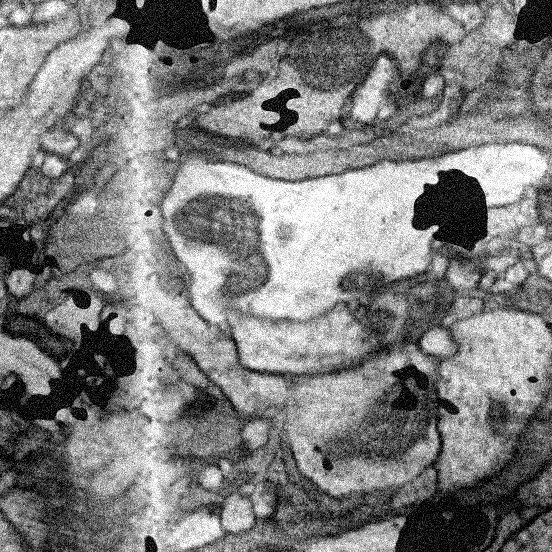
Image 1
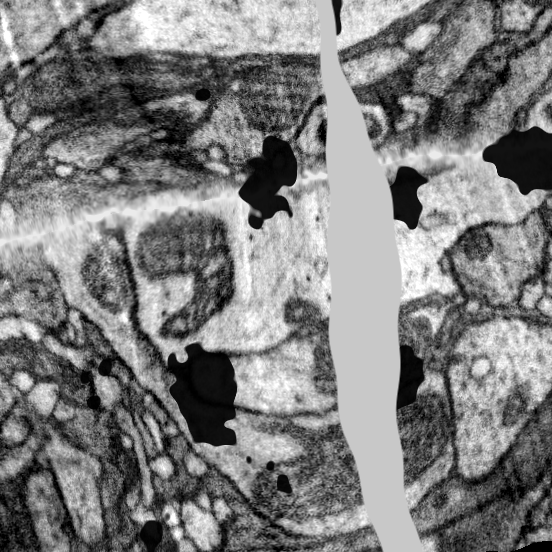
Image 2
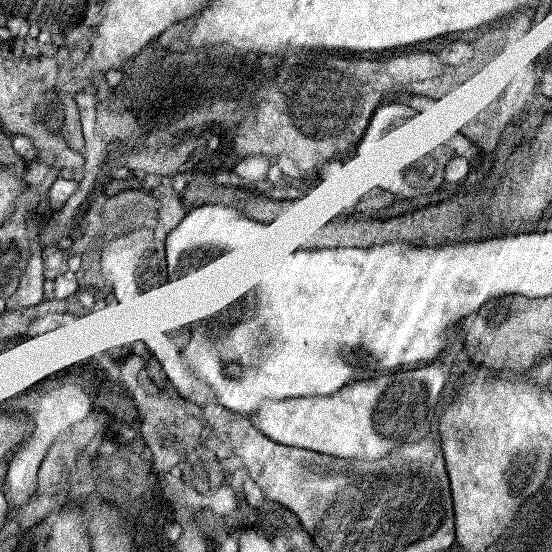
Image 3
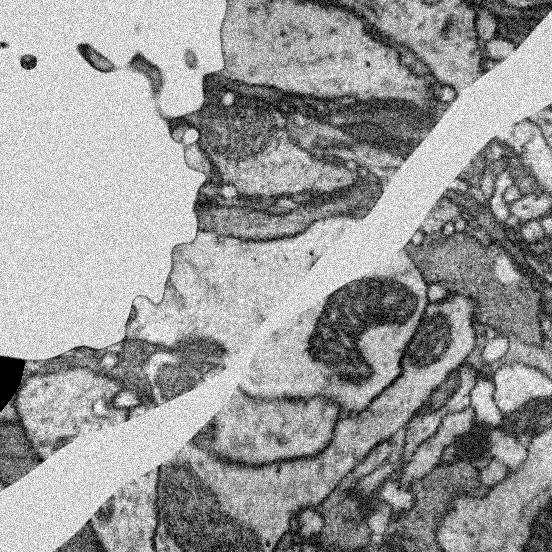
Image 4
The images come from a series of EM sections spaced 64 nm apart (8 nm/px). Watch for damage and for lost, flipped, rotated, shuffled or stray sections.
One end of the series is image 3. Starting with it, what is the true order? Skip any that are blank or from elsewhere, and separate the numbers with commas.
3, 2, 4, 1

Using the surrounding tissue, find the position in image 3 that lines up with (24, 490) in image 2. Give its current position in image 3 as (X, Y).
(49, 535)

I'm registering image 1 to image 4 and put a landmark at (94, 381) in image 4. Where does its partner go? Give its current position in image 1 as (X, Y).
(473, 320)

